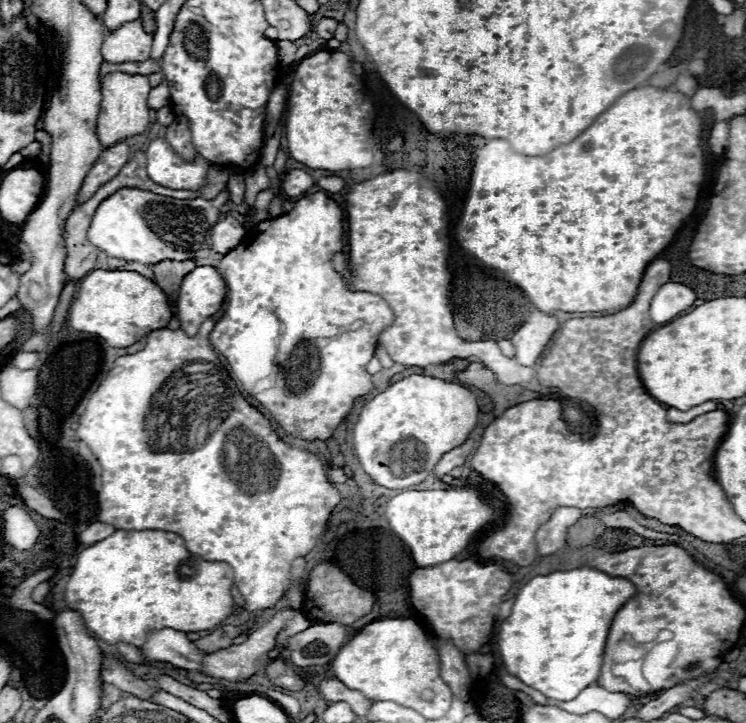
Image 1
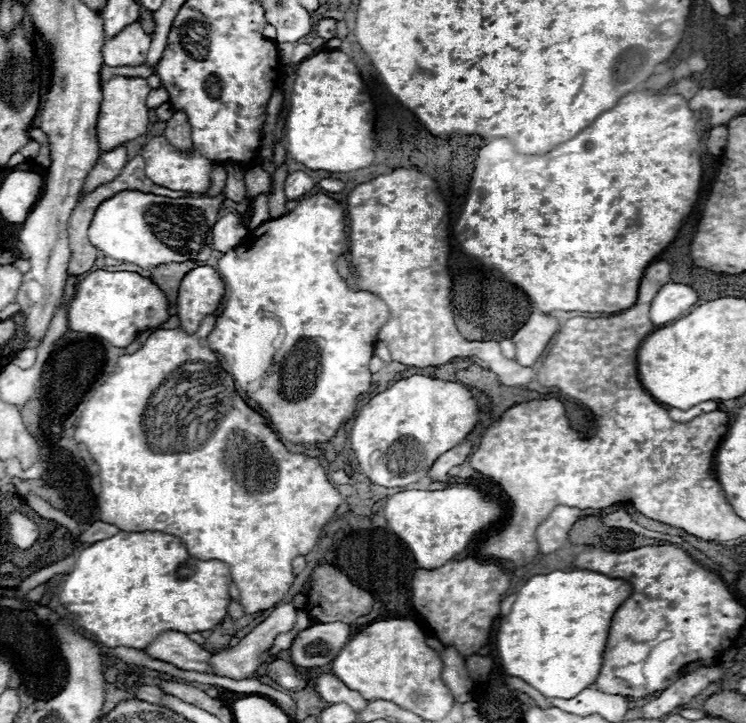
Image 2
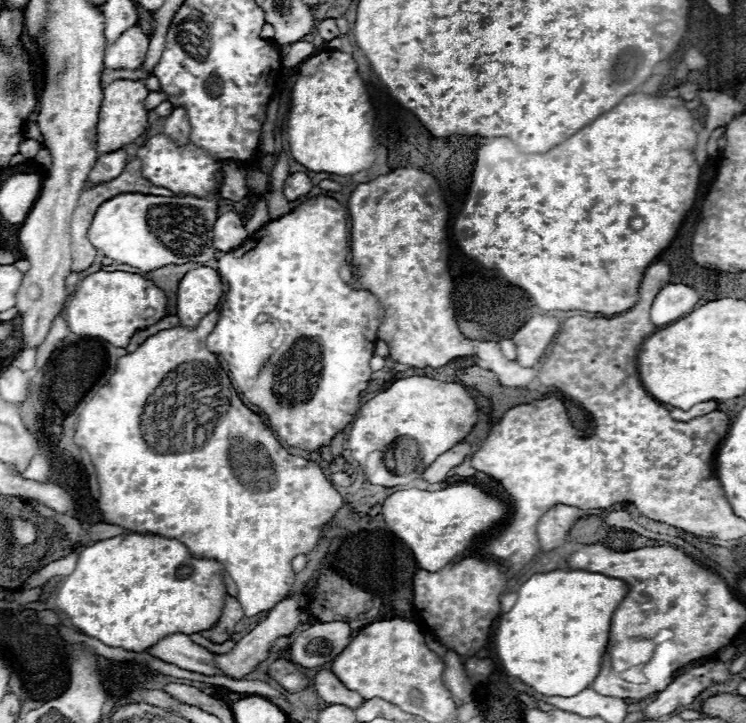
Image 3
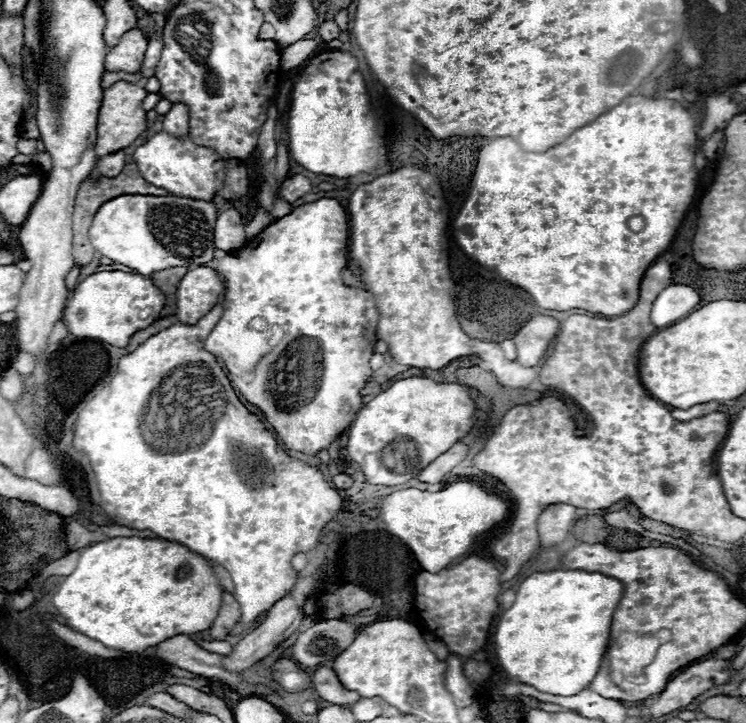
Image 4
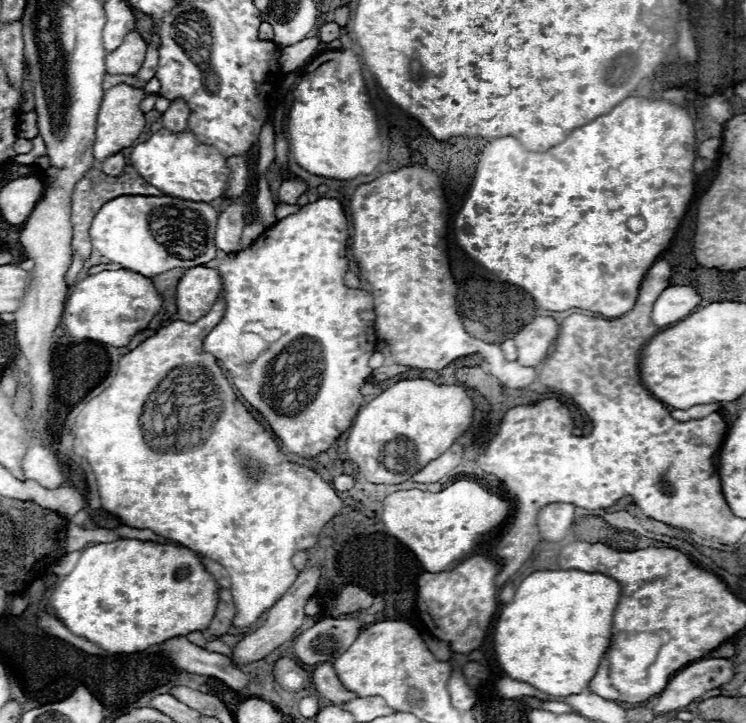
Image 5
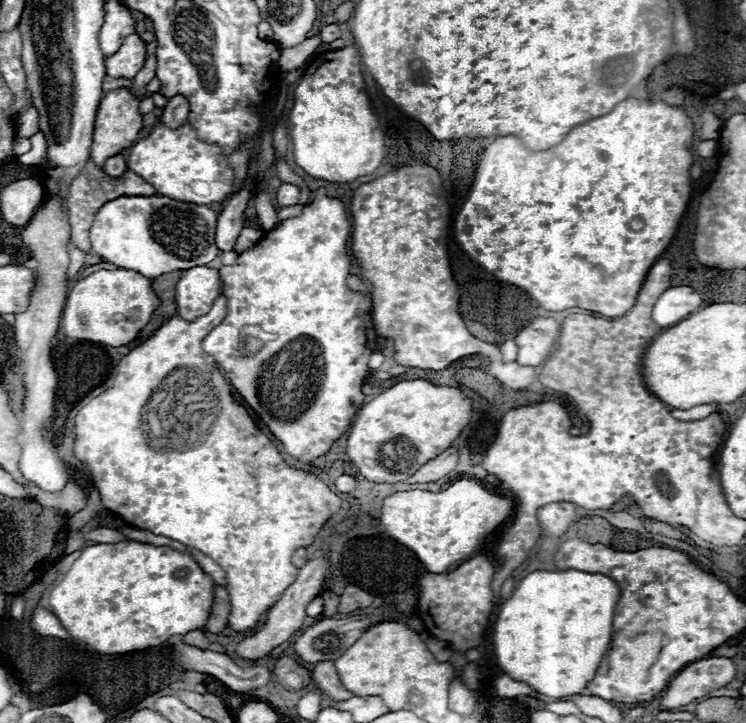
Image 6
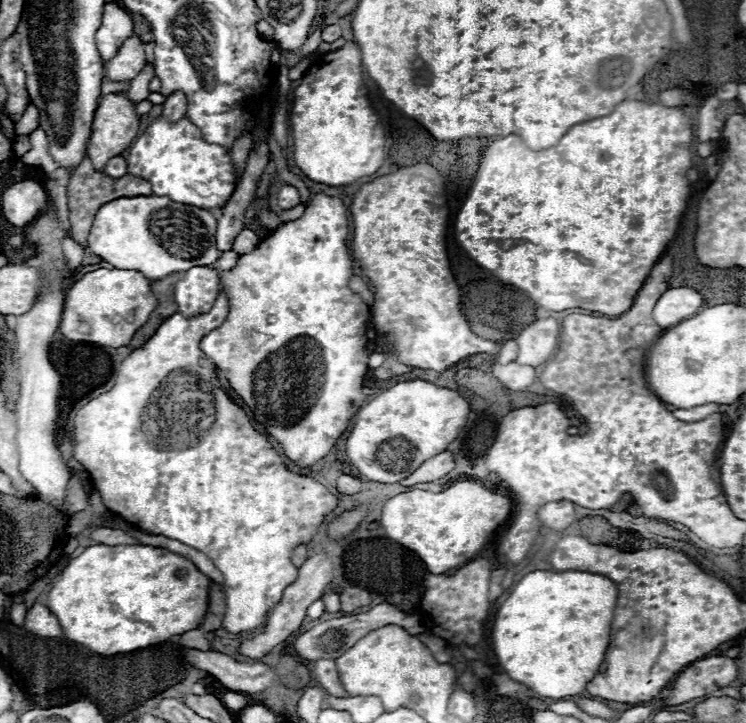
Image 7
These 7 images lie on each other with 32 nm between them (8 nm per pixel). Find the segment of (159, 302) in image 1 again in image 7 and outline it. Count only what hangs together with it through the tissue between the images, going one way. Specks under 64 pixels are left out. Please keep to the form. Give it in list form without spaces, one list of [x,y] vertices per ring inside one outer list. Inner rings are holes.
[[[94,270],[84,274],[66,292],[64,310],[58,330],[76,342],[90,342],[98,346],[126,346],[134,332],[148,320],[158,300],[152,294],[150,280],[138,270]]]

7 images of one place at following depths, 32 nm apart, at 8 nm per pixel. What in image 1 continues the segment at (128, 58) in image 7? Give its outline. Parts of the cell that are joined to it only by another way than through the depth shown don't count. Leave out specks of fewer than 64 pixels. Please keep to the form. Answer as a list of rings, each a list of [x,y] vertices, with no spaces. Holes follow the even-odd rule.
[[[138,20],[128,22],[102,42],[102,58],[110,64],[144,62],[152,48],[152,34],[146,34]]]

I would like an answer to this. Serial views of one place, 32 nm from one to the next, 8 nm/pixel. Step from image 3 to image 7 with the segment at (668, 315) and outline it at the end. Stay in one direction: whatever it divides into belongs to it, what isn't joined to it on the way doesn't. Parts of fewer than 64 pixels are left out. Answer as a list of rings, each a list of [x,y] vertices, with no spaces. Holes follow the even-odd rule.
[[[668,288],[666,294],[662,294],[662,298],[656,302],[652,318],[666,330],[694,316],[702,302],[702,296],[692,288]]]

